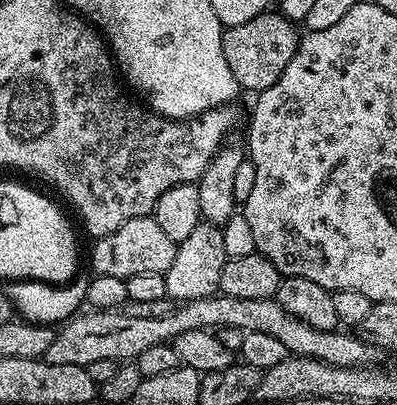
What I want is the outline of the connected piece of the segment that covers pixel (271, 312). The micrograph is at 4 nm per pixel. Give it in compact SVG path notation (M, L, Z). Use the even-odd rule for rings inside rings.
M218 293L212 298L200 298L177 304L173 312L162 317L132 317L117 310L90 309L89 314L78 312L54 333L51 348L47 348L44 361L51 364L79 364L90 366L94 360L115 360L124 364L135 360L139 352L160 342L170 343L183 332L192 330L216 331L222 326L251 332L267 332L276 336L290 355L299 358L323 360L332 366L364 366L378 357L377 347L369 345L356 333L344 329L316 330L311 324L303 324L291 312L287 312L276 297L263 300L239 300L235 296Z

